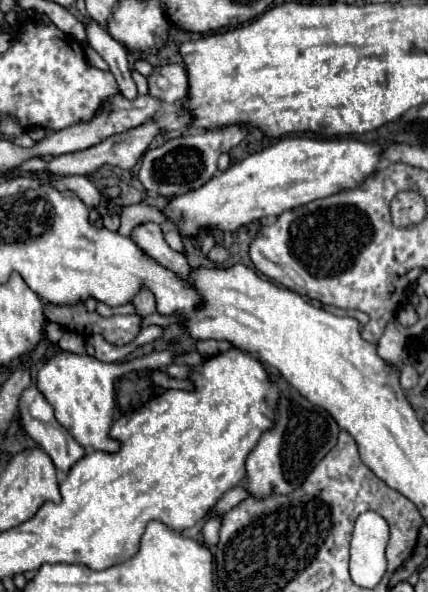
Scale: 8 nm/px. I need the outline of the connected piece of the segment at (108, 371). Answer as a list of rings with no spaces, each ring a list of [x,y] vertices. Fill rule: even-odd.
[[[58,351],[52,355],[44,367],[38,371],[36,385],[48,403],[54,407],[54,415],[58,423],[84,447],[94,447],[100,451],[116,451],[120,445],[108,437],[112,425],[112,413],[116,407],[114,381],[130,371],[141,371],[148,367],[166,369],[174,363],[174,359],[182,355],[180,351],[160,351],[146,357],[136,358],[121,363],[98,361],[90,355],[78,355],[70,351]]]

